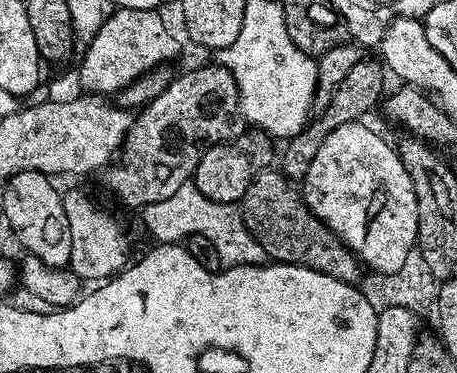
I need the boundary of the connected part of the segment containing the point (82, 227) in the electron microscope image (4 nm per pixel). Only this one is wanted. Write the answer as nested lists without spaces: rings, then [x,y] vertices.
[[[66,188],[61,196],[66,222],[70,223],[69,269],[84,282],[100,282],[119,273],[130,260],[130,240],[123,228],[110,215],[92,206],[91,200],[80,189]]]

